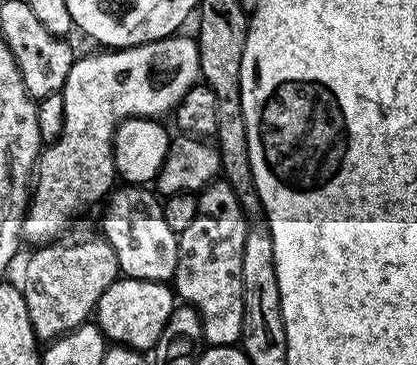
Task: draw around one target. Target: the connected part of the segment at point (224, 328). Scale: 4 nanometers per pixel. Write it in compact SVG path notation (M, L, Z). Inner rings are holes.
M226 182L209 183L196 200L196 219L178 235L178 269L170 283L187 306L200 312L204 343L209 347L230 347L239 344L242 337L242 247L250 223L244 218L234 189Z

